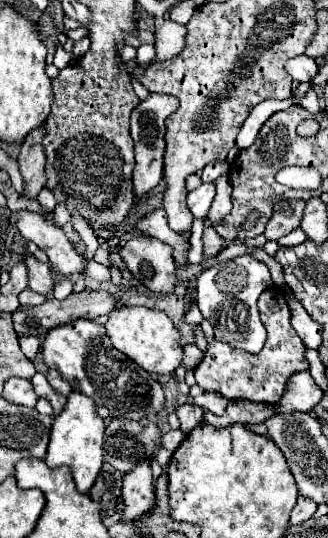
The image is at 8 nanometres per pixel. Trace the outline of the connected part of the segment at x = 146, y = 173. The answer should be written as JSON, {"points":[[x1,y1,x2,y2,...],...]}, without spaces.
{"points":[[150,94,146,100,140,100,140,104,132,110,130,116,130,136,134,140,134,152,136,152,136,166,132,172,134,182,134,194,144,196,148,190,152,190,162,180,162,166,164,166,164,120,178,108,176,98,166,94]]}

